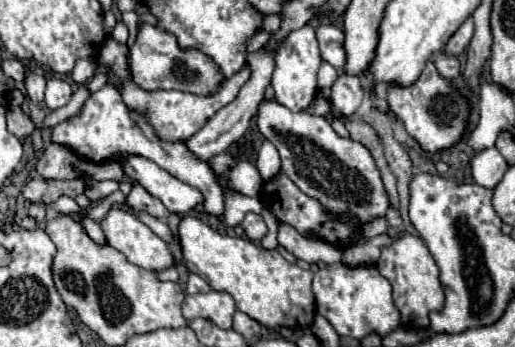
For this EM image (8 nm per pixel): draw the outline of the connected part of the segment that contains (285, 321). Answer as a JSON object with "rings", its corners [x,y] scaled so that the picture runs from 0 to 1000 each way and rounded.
{"rings":[[[353,625],[350,706],[357,723],[357,764],[369,787],[384,787],[412,833],[447,844],[458,890],[497,919],[517,948],[536,942],[602,942],[610,925],[614,867],[606,844],[606,781],[575,758],[559,758],[540,723],[513,718],[482,689],[427,677],[381,625]]]}

